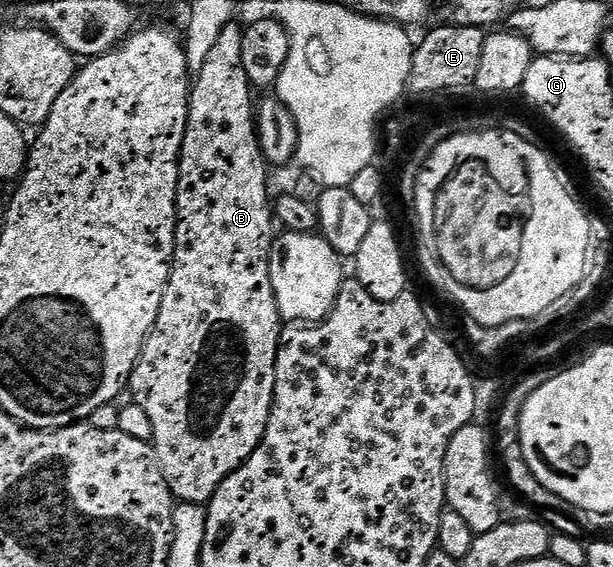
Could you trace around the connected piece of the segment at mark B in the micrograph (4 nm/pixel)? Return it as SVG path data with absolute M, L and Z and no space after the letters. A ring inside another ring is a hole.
M220 26L217 42L209 57L205 57L205 65L194 72L193 82L187 97L187 128L179 154L179 184L177 185L177 201L175 210L175 257L171 261L171 276L165 289L165 297L161 297L161 309L157 313L157 321L147 334L143 352L135 362L131 374L129 393L135 403L145 409L149 421L153 425L151 443L155 448L159 464L163 470L165 481L169 485L172 496L179 503L208 504L217 493L221 481L229 477L257 449L257 445L265 437L265 429L269 425L269 413L275 396L275 370L277 369L277 353L279 352L279 332L281 320L277 301L271 284L269 261L271 260L271 244L277 227L273 222L273 203L267 200L267 171L269 164L263 157L257 130L257 107L251 104L253 85L249 81L249 73L245 73L245 65L241 61L241 41L244 28Z

